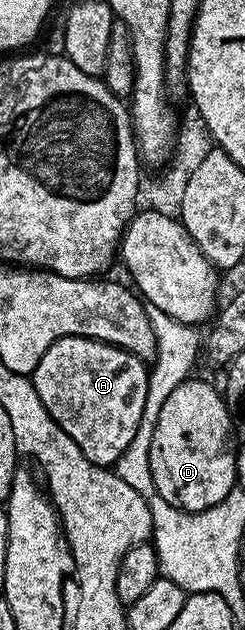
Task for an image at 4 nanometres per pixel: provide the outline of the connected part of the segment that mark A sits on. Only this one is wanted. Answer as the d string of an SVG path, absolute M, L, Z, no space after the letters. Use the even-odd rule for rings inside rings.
M60 337L39 359L35 371L31 374L35 391L39 391L39 399L43 399L43 407L75 439L79 451L87 455L87 459L96 465L116 466L117 460L127 451L127 443L135 439L135 431L139 431L139 419L143 419L143 403L147 403L147 383L149 369L146 362L139 360L118 345L108 345L105 341L96 341L94 337Z

